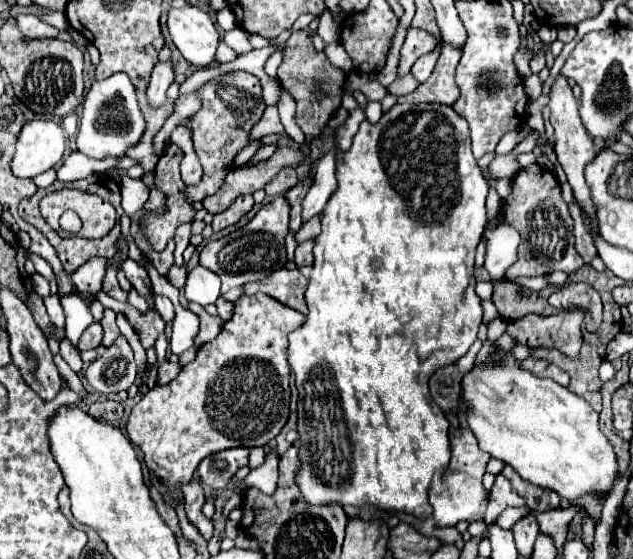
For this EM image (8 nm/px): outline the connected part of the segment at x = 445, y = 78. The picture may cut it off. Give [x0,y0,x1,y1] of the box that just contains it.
[398,43,460,105]

